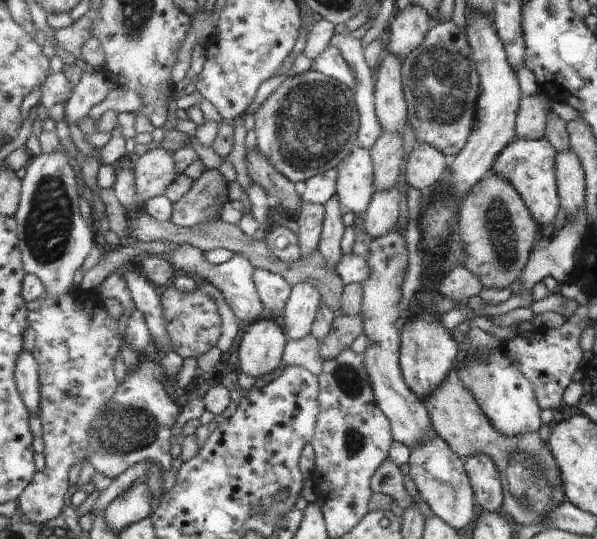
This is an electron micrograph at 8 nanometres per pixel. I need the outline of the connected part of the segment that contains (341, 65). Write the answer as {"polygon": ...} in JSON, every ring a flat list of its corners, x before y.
{"polygon":[[332,45,323,55,320,55,315,60,313,70,335,78,352,90,356,90,359,85,359,77,356,71,350,66,342,51]]}

